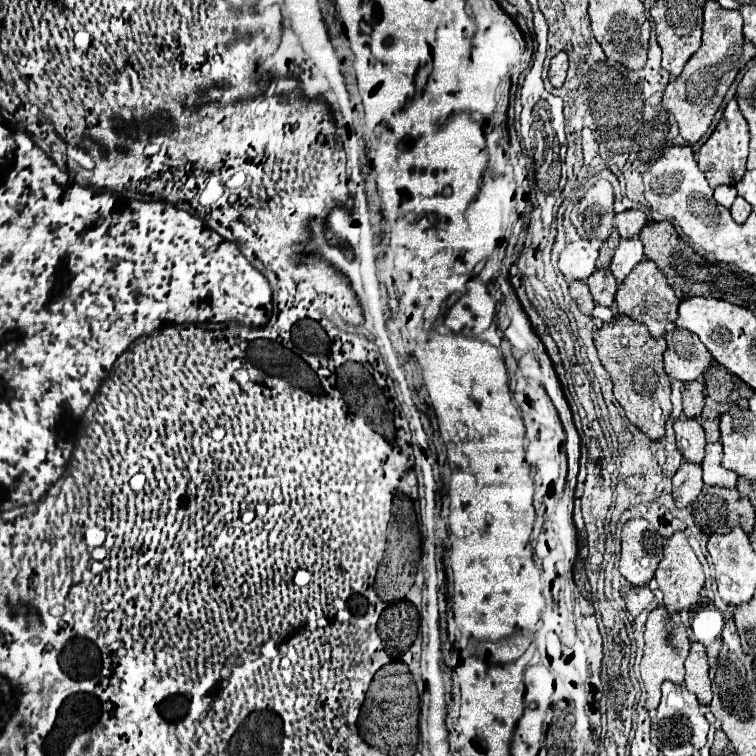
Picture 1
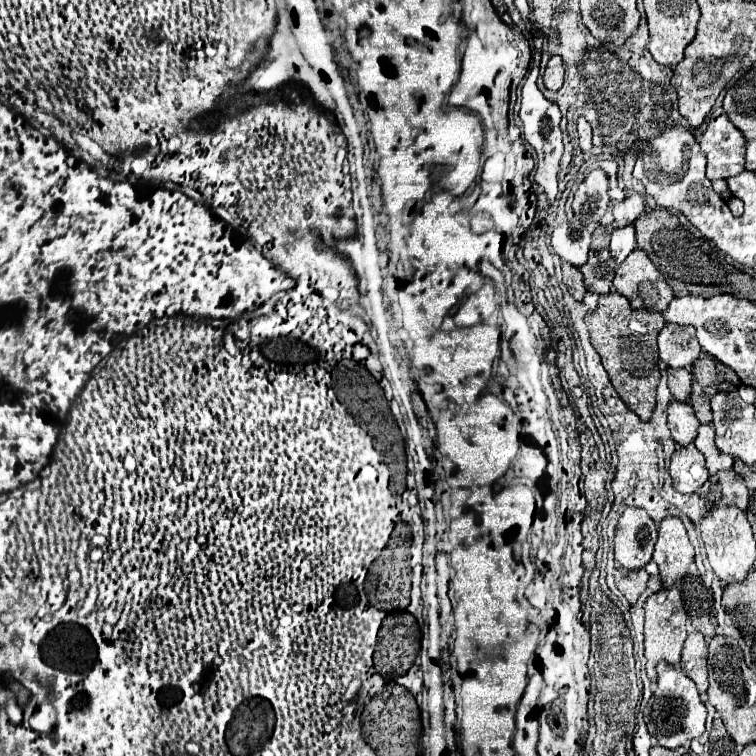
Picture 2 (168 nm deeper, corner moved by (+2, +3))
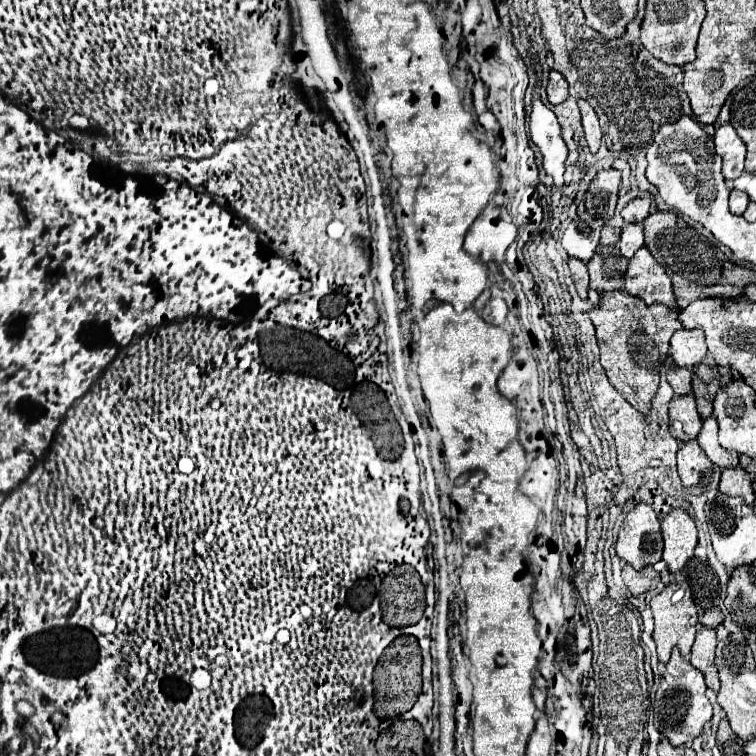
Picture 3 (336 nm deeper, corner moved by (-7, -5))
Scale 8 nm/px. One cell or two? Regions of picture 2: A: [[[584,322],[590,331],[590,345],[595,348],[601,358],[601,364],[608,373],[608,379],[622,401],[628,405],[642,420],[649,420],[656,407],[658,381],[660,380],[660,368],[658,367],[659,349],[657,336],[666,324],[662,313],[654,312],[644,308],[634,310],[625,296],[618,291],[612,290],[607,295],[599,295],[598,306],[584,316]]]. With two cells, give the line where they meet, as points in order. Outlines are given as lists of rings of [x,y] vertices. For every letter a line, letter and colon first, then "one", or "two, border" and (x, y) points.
A: one

